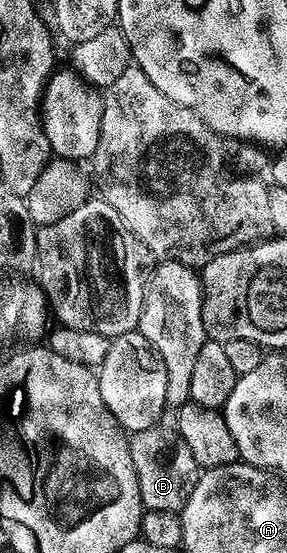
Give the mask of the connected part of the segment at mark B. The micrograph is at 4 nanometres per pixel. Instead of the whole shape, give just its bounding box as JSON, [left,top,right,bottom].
[129,425,200,511]

